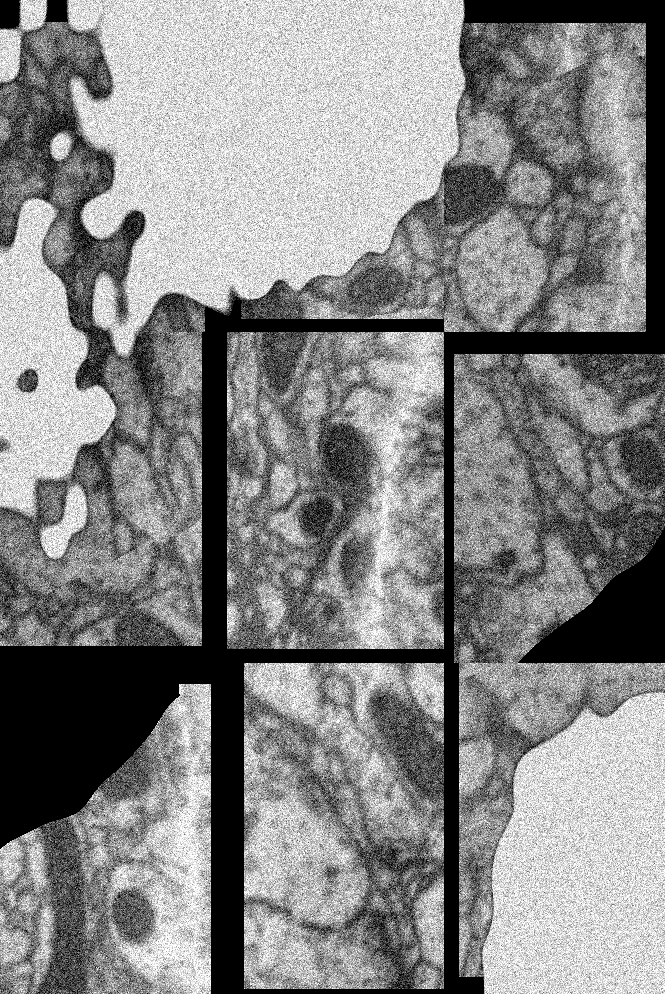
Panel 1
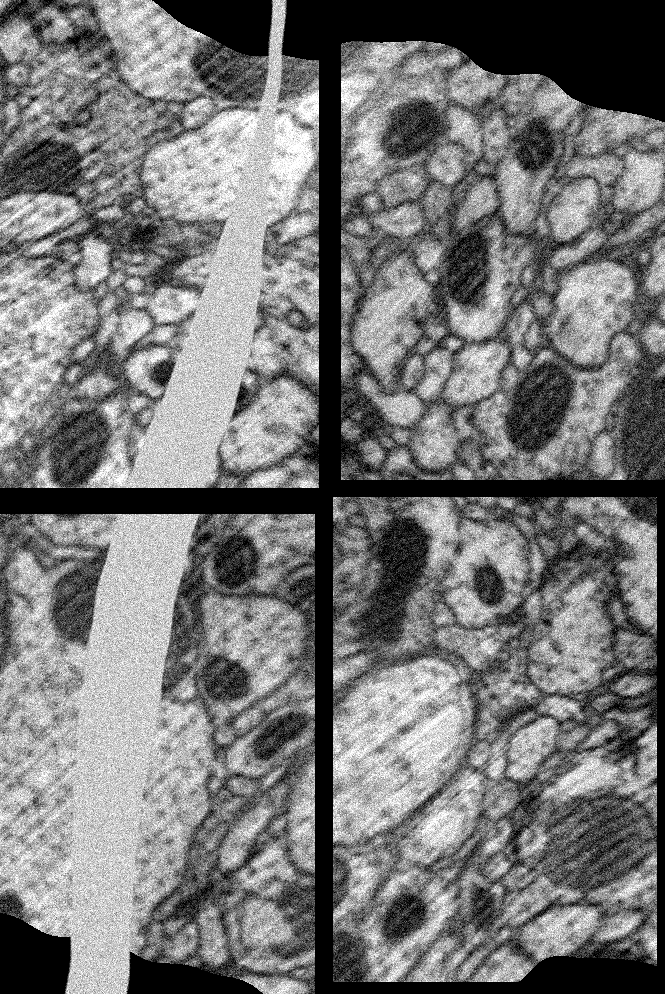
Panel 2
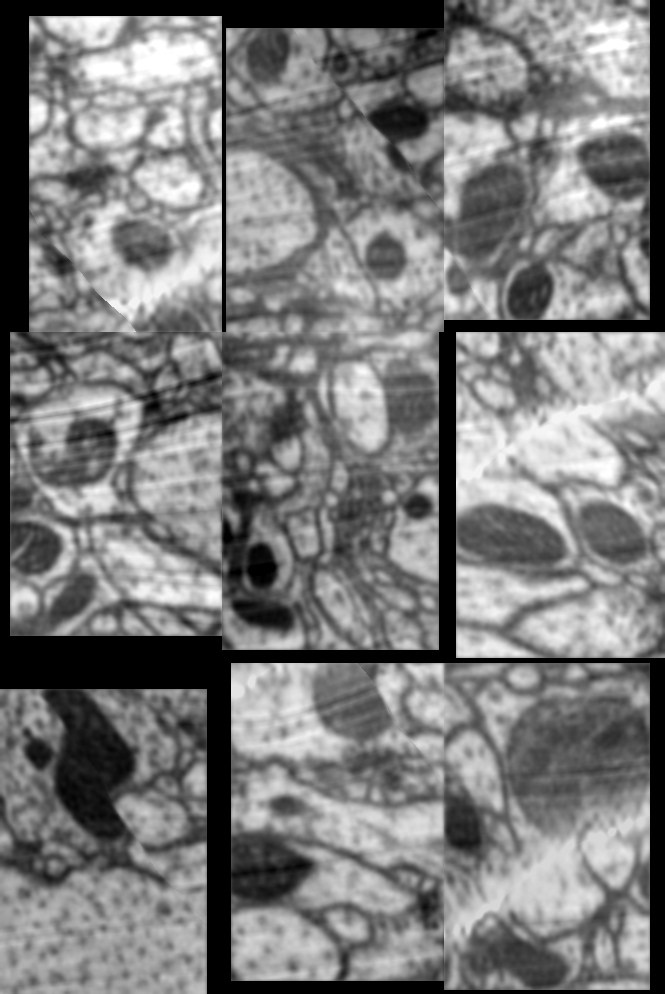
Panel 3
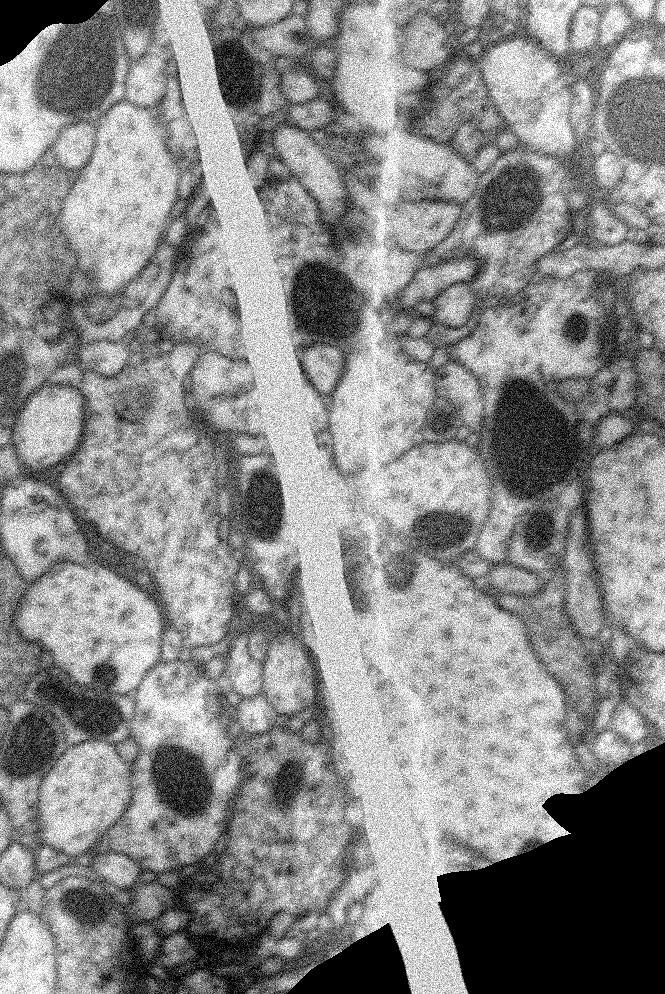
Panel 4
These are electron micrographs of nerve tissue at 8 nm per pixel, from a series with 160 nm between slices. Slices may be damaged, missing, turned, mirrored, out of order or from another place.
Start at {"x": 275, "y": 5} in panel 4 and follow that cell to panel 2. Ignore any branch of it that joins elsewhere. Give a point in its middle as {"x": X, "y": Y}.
{"x": 477, "y": 84}

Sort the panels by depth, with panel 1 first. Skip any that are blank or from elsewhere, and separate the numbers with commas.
1, 3, 2, 4

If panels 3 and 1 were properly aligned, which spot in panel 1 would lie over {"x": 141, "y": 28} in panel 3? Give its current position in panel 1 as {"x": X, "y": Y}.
{"x": 368, "y": 399}

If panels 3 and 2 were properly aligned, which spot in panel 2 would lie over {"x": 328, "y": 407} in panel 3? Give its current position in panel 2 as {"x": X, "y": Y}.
{"x": 38, "y": 239}

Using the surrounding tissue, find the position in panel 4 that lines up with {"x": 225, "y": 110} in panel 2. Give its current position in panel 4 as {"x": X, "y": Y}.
{"x": 76, "y": 117}

